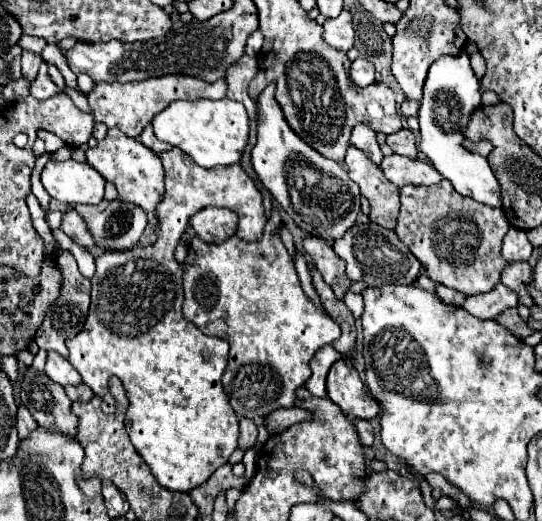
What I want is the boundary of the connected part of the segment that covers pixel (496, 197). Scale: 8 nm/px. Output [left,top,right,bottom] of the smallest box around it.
[419,52,501,208]

